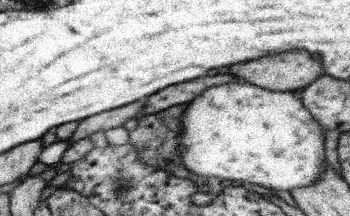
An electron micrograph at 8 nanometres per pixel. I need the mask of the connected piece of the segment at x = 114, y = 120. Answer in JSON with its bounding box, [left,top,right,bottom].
[72,99,146,141]

